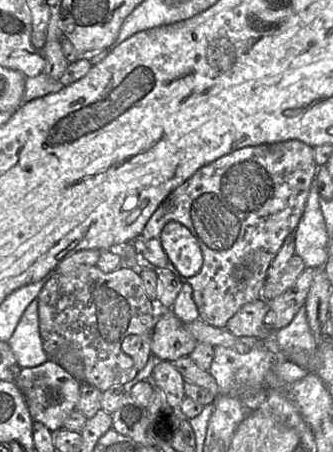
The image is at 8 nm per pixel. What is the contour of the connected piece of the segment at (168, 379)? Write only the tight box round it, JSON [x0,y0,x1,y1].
[151,361,185,408]

